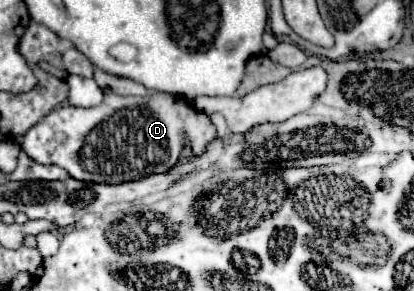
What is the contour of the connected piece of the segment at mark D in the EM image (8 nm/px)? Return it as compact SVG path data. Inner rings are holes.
M106 91L98 107L60 105L22 137L20 147L36 163L58 165L74 179L116 185L168 171L180 159L184 137L192 141L194 153L202 153L204 145L216 137L208 115L194 109L186 99L170 93L120 97Z

